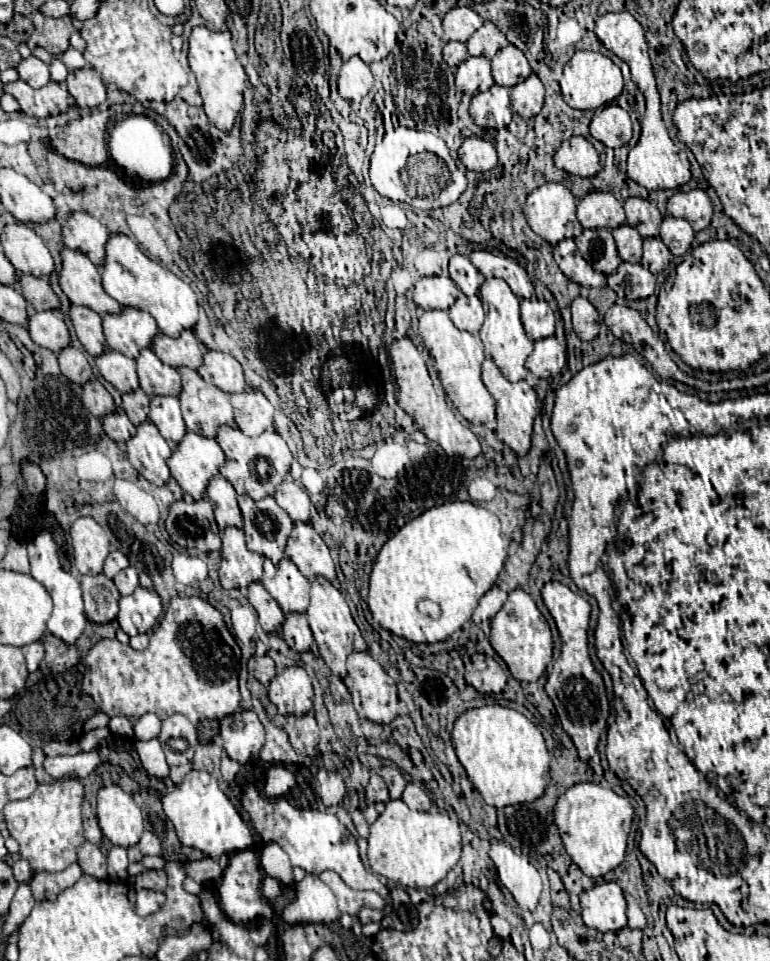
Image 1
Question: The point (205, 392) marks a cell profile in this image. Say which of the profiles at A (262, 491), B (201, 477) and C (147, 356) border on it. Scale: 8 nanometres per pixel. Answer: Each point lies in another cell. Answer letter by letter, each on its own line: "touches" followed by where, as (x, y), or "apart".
A: touches (224, 425)
B: touches (201, 435)
C: touches (180, 382)

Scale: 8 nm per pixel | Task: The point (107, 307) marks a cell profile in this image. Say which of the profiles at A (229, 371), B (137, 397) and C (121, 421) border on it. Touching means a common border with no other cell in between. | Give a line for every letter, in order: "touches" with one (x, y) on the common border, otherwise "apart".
A: apart
B: apart
C: apart

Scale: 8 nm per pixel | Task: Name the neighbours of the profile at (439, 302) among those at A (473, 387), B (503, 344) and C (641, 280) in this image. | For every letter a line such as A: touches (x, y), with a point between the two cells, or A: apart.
A: touches (435, 309)
B: apart
C: apart

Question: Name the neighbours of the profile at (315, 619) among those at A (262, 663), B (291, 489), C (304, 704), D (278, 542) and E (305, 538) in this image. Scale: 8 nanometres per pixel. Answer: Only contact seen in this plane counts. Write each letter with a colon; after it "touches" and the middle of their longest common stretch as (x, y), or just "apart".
A: apart
B: apart
C: apart
D: apart
E: touches (324, 579)

